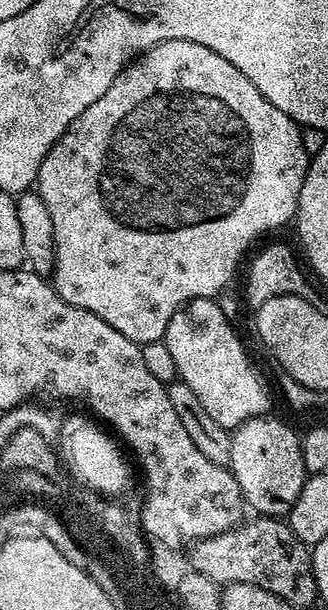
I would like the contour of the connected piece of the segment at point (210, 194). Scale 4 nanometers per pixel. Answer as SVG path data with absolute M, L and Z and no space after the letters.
M166 40L129 62L122 73L116 77L114 84L110 84L110 88L106 88L106 92L102 92L102 96L98 96L98 100L94 100L94 104L90 104L90 108L86 108L86 112L82 112L82 116L78 116L78 120L74 120L74 124L70 124L70 128L66 128L64 135L52 145L50 152L42 160L40 171L36 177L40 199L46 204L46 208L50 211L50 220L54 223L56 267L52 269L50 281L56 287L58 296L62 296L62 300L66 300L66 304L74 304L74 308L82 308L86 312L94 312L94 316L102 316L102 320L106 320L106 324L110 324L110 328L118 328L118 332L122 332L122 336L126 336L126 340L134 340L141 344L161 341L174 312L178 312L180 306L185 306L187 302L195 298L215 299L220 290L233 281L231 278L235 276L236 269L240 266L240 257L247 252L248 245L255 238L260 238L263 234L268 234L271 230L286 225L287 222L289 225L295 219L296 206L300 203L302 184L306 180L310 161L310 155L306 152L306 148L302 148L300 132L301 127L298 123L290 116L286 116L286 112L278 112L278 108L274 108L274 104L270 104L270 100L266 100L266 96L262 96L262 92L258 92L258 88L254 88L254 84L250 84L250 80L246 80L246 76L242 76L242 72L238 72L238 68L234 68L234 64L230 64L230 60L218 56L218 52L214 52L210 48L202 48L202 44L194 44L190 40Z

